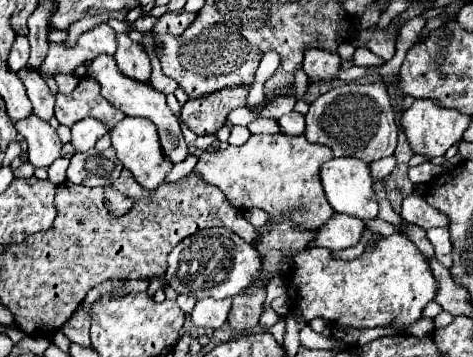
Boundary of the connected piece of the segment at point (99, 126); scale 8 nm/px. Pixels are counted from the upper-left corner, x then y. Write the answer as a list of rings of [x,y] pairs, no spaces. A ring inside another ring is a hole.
[[[86,118],[72,126],[72,144],[76,146],[76,152],[86,152],[94,148],[98,138],[102,138],[108,132],[110,130],[96,118]]]

